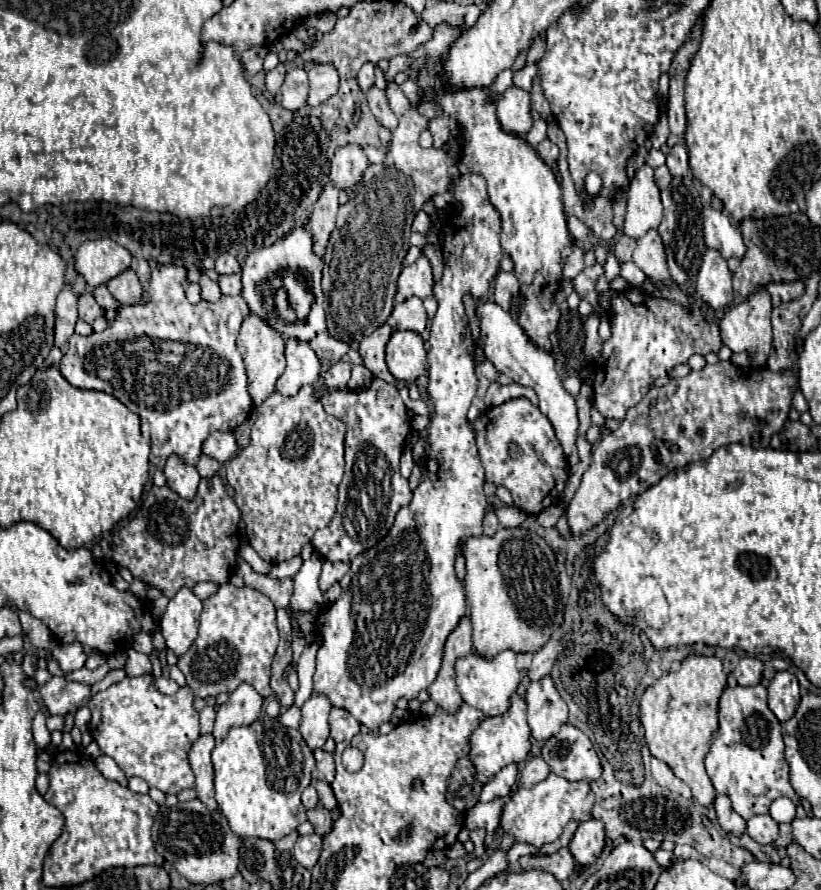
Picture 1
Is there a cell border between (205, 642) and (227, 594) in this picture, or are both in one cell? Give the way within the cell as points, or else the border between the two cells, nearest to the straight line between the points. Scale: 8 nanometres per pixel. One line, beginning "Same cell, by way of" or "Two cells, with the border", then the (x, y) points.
Same cell, by way of (210, 603)

